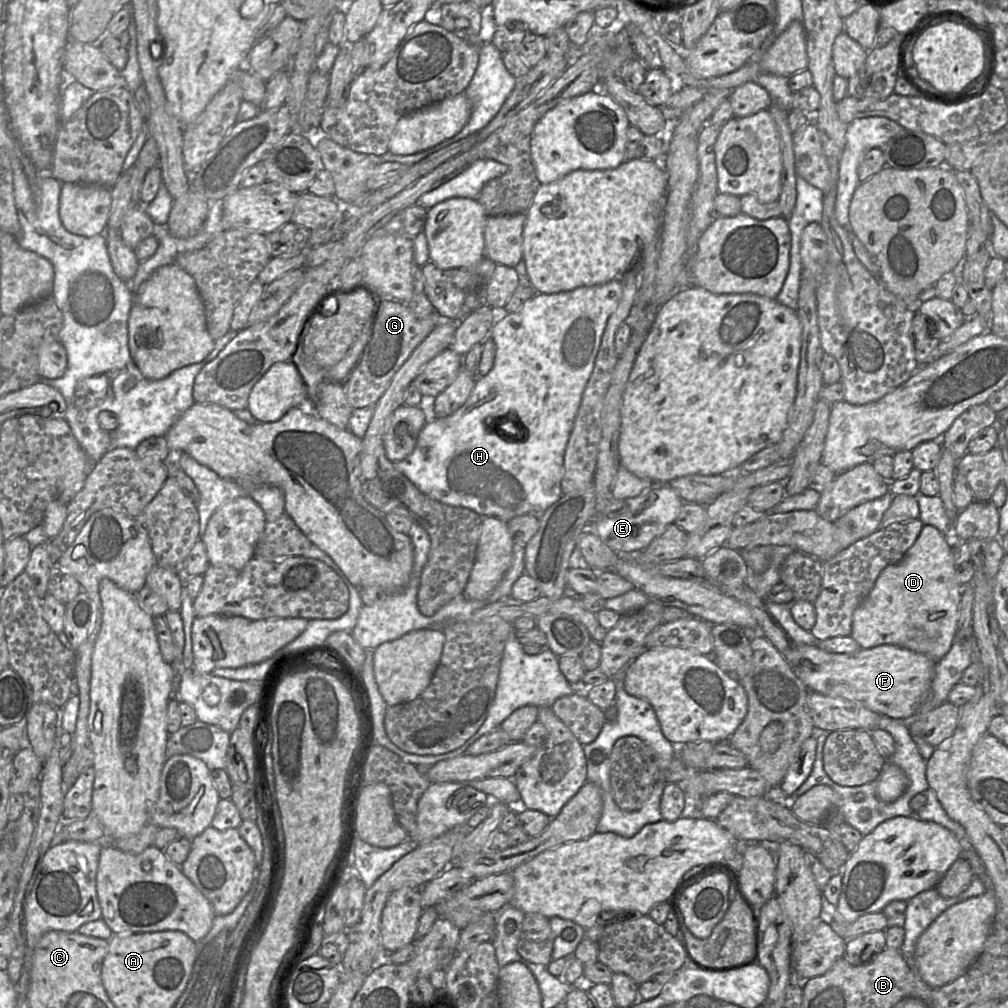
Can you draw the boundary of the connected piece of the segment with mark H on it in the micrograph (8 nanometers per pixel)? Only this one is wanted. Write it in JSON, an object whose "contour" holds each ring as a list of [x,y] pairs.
{"contour":[[[614,279],[595,286],[578,287],[555,294],[535,294],[518,311],[509,313],[497,321],[490,338],[496,345],[494,365],[484,377],[477,377],[467,401],[452,415],[429,420],[421,430],[416,447],[405,459],[395,462],[394,467],[405,475],[422,493],[443,504],[470,509],[482,518],[494,517],[509,522],[526,514],[540,515],[562,497],[561,482],[564,469],[564,453],[574,425],[582,395],[593,371],[600,348],[601,338],[610,315],[616,310],[623,292],[622,279]]]}

